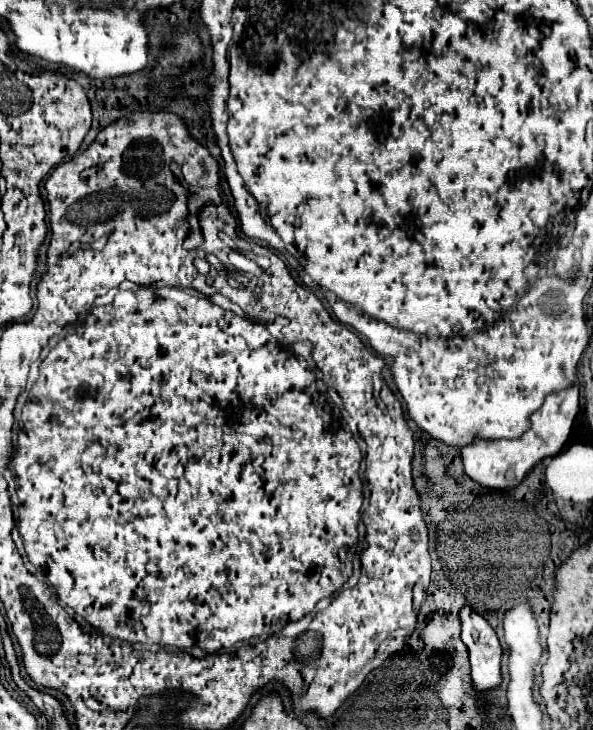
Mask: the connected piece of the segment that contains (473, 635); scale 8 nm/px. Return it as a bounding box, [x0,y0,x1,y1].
[459,606,501,690]

